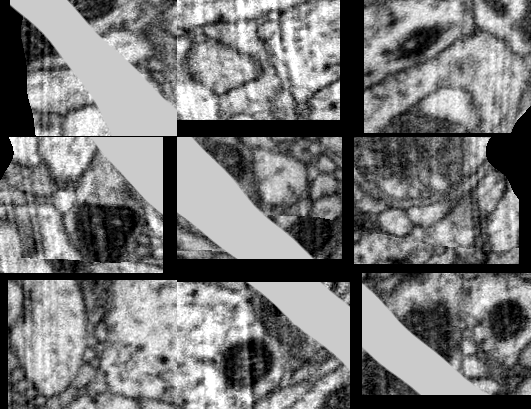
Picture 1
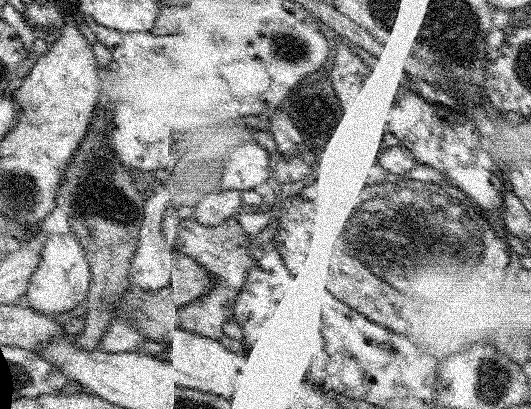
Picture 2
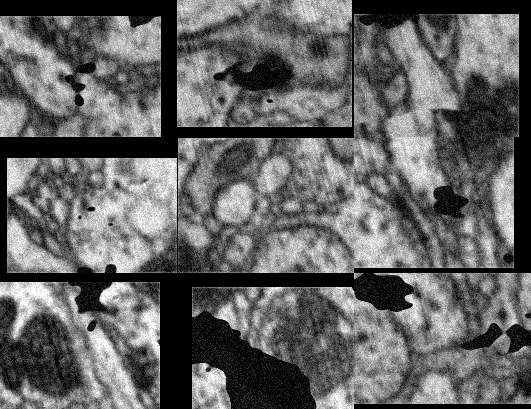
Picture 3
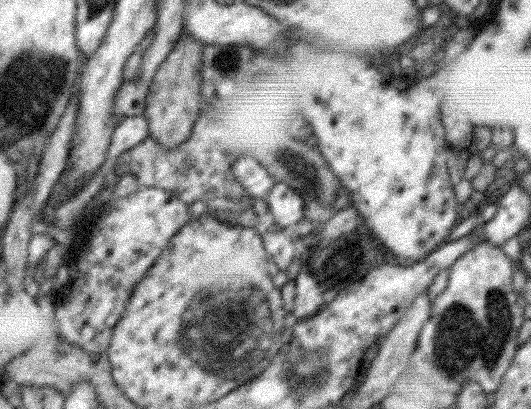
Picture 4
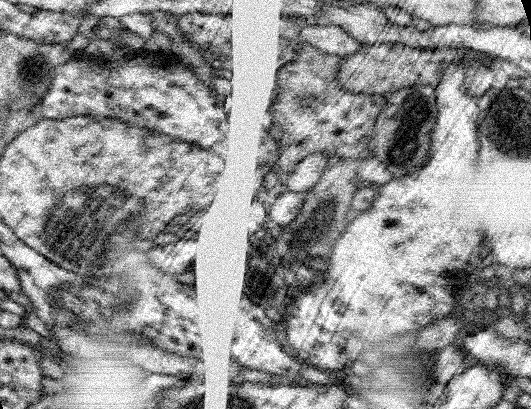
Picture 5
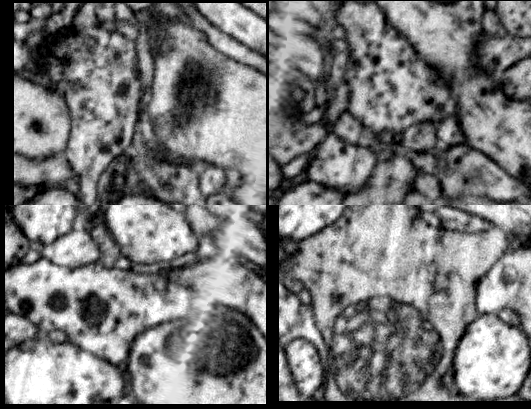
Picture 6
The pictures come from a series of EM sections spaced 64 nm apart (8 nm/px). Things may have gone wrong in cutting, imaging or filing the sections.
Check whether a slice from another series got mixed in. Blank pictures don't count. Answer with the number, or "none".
6

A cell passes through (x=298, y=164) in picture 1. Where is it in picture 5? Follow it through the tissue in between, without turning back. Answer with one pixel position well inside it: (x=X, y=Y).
(x=285, y=208)

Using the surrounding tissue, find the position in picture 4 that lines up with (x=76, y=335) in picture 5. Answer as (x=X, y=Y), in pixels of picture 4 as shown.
(x=321, y=396)

